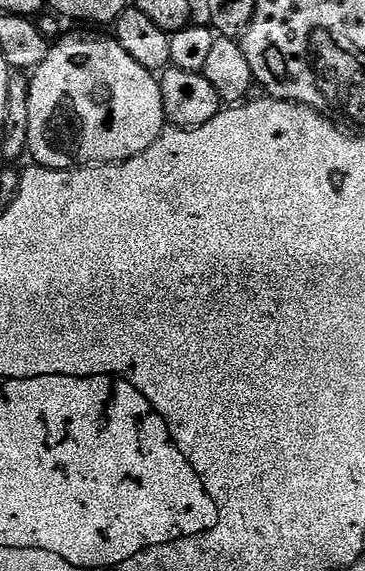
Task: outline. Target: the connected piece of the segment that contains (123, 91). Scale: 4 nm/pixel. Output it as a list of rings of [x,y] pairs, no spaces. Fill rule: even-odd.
[[[73,33],[67,37],[50,44],[47,59],[43,59],[43,63],[39,63],[39,67],[29,77],[28,156],[33,156],[32,160],[45,169],[79,169],[90,165],[117,165],[135,155],[143,155],[143,151],[147,151],[147,147],[151,147],[151,143],[155,143],[155,139],[159,139],[159,135],[167,128],[160,80],[149,70],[139,67],[139,63],[135,63],[135,59],[131,59],[131,55],[127,55],[127,51],[123,51],[121,44],[112,36],[96,37],[93,33]]]

